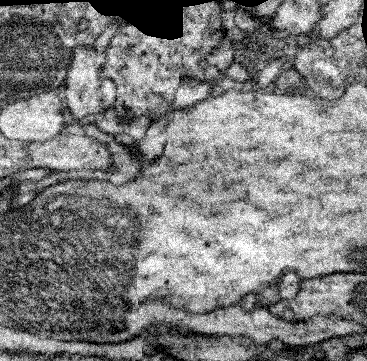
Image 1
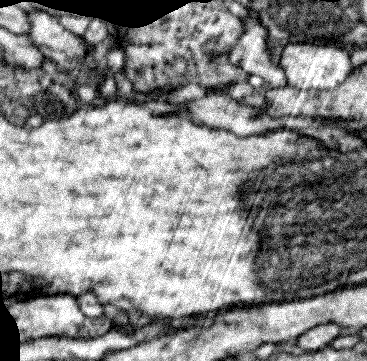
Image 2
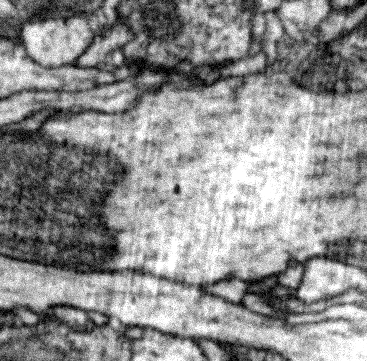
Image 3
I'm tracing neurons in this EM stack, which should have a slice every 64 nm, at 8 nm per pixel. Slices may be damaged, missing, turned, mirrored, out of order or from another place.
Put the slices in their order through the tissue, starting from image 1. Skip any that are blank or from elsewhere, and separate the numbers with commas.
1, 2, 3

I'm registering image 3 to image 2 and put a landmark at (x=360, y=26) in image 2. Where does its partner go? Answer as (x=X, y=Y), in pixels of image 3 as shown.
(x=10, y=4)

